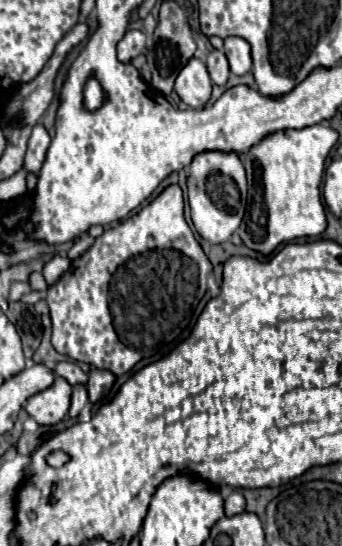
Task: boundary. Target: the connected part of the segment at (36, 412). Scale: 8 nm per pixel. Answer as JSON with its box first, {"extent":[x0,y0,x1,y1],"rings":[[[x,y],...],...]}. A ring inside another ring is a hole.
{"extent":[24,378,72,426],"rings":[[[56,378],[56,382],[50,388],[28,398],[24,408],[40,426],[56,426],[68,414],[70,394],[72,386],[64,382],[64,378]]]}

